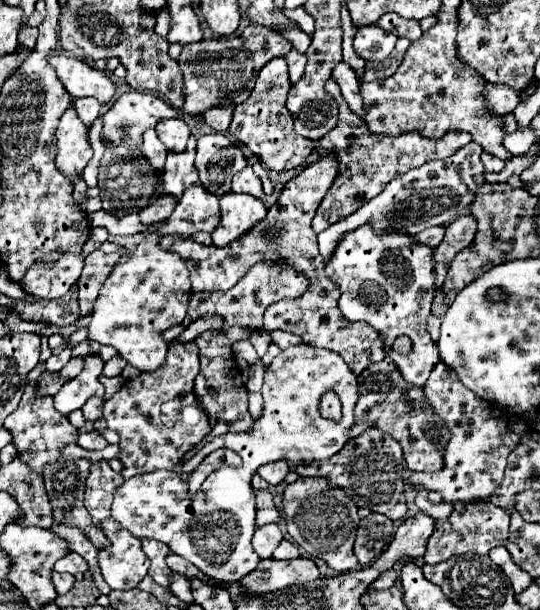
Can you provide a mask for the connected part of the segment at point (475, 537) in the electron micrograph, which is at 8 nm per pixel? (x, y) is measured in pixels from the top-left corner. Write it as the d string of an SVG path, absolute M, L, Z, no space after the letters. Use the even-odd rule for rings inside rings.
M469 503L463 509L455 509L447 519L435 523L435 531L431 533L425 549L425 563L437 565L453 555L463 555L475 551L479 555L489 555L493 547L505 545L509 533L509 513L493 503Z

